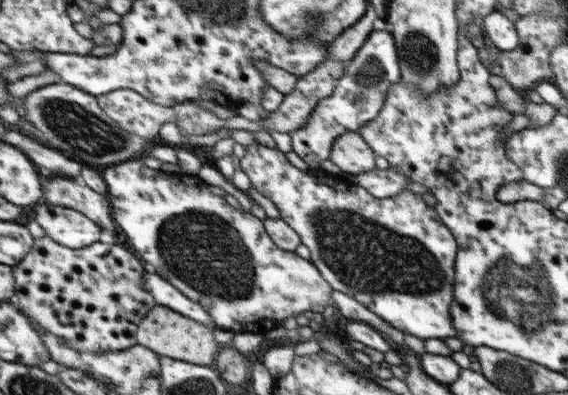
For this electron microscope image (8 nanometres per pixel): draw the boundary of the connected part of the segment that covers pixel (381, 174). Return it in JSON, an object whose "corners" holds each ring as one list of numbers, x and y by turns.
{"corners":[[374,169,362,174,354,174,356,185,366,189,373,197,385,199,395,197,405,190,408,177,402,177,400,173,394,173,392,169]]}

